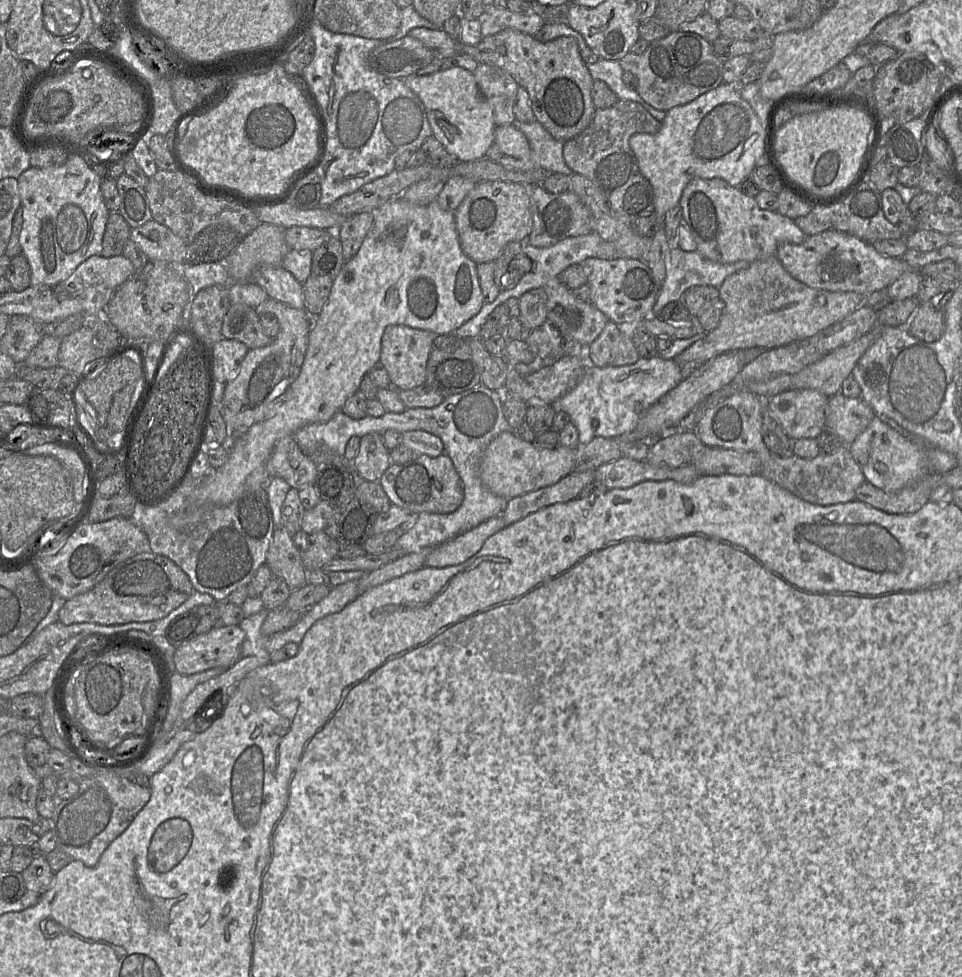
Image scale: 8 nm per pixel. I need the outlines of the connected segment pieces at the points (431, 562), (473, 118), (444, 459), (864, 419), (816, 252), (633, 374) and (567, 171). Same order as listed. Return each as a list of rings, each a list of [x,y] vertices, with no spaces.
[[[502,515],[492,517],[455,538],[434,547],[427,556],[424,566],[443,568],[461,564],[474,556],[490,536],[505,527]]]
[[[453,67],[429,75],[411,74],[400,79],[422,101],[432,135],[451,156],[461,162],[486,157],[494,141],[496,124],[491,106],[480,91],[473,73]]]
[[[446,453],[438,457],[416,455],[415,459],[405,464],[391,464],[379,482],[392,504],[405,508],[413,514],[452,513],[464,500],[464,485],[451,458]]]
[[[839,392],[829,397],[825,411],[825,429],[836,434],[843,445],[849,445],[868,427],[875,416],[862,398],[849,398]]]
[[[835,230],[806,236],[801,244],[781,243],[775,257],[794,279],[810,288],[856,292],[862,296],[888,288],[901,274],[911,269],[901,258],[882,255],[872,244]]]
[[[659,356],[651,359],[640,357],[636,363],[624,366],[608,365],[600,368],[587,364],[582,379],[558,400],[556,406],[570,416],[571,423],[578,429],[579,443],[587,444],[595,437],[614,438],[634,431],[641,415],[682,380],[681,364],[676,360],[664,360]]]
[[[515,119],[512,125],[527,138],[535,168],[566,176],[574,173],[565,163],[563,142],[553,138],[538,121],[523,123]]]

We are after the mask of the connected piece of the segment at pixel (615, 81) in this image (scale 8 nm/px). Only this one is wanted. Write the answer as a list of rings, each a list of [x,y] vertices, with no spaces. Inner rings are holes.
[[[599,59],[596,63],[587,64],[589,73],[593,80],[601,80],[618,96],[619,100],[630,100],[642,105],[655,120],[662,122],[666,116],[666,112],[655,109],[645,102],[636,90],[626,87],[622,81],[624,70],[618,60],[608,61]]]

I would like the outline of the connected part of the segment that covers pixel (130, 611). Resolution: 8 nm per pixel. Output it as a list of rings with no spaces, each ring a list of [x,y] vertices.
[[[143,552],[118,564],[92,589],[66,600],[58,621],[64,625],[96,623],[109,626],[159,620],[185,602],[193,591],[188,575],[172,560]]]

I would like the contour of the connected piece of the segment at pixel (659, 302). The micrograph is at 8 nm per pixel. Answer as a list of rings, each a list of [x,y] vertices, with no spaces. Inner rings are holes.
[[[672,248],[667,263],[667,274],[660,288],[656,302],[651,310],[651,316],[657,317],[659,312],[670,302],[680,301],[682,294],[693,286],[713,286],[718,288],[730,275],[746,269],[749,266],[747,261],[734,263],[718,263],[706,259],[697,251],[688,252],[679,248]]]

